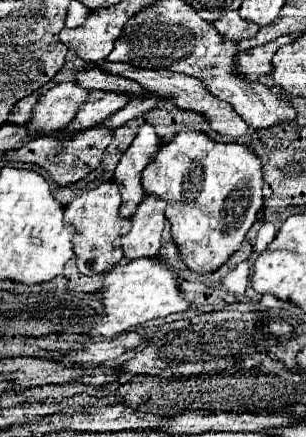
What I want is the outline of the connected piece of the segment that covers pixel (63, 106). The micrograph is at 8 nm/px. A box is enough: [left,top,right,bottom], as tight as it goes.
[30,82,90,134]

